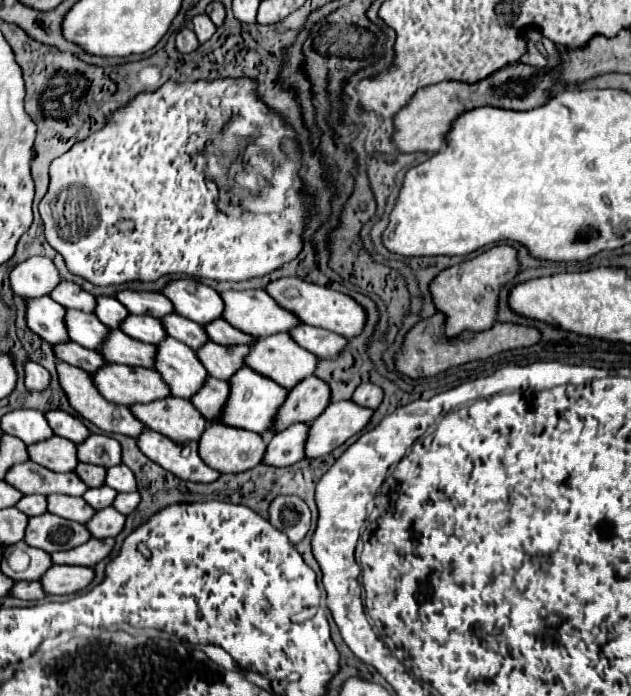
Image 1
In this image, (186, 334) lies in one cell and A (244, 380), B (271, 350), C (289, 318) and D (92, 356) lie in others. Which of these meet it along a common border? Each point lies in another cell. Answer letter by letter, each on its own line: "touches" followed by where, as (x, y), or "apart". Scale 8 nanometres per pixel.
A: apart
B: apart
C: apart
D: apart

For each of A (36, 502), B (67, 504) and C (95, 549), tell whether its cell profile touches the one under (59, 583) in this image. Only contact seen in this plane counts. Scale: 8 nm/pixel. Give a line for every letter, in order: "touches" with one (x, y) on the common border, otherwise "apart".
A: apart
B: apart
C: touches (73, 564)

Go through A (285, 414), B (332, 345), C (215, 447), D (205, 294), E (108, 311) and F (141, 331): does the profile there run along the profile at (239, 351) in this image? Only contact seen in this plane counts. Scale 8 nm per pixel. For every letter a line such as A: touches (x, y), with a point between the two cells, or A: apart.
A: apart
B: apart
C: apart
D: apart
E: apart
F: apart

